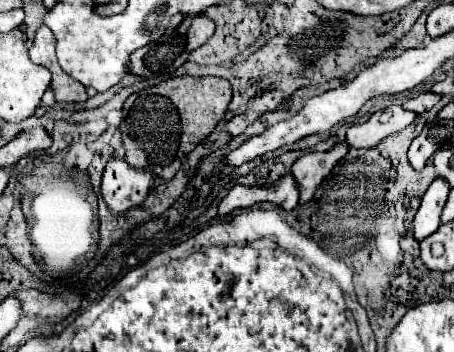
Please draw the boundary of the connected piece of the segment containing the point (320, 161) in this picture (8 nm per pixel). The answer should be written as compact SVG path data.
M342 140L328 152L310 152L294 162L292 172L294 178L300 182L300 204L308 202L314 196L316 186L330 174L334 164L348 154L348 148L348 142Z

